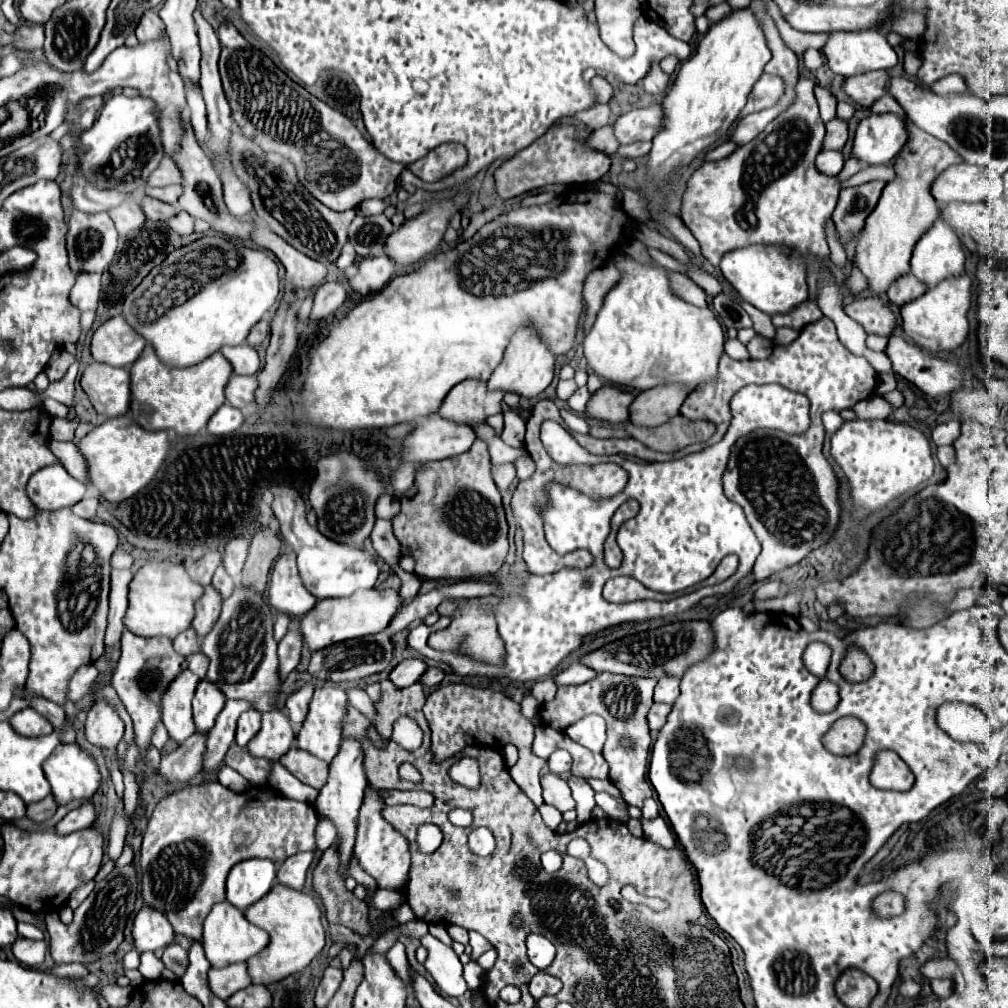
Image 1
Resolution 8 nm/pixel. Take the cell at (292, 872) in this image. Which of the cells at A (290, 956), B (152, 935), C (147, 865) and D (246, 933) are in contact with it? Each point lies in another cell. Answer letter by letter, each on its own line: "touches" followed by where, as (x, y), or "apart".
A: touches (289, 886)
B: apart
C: touches (295, 854)
D: apart

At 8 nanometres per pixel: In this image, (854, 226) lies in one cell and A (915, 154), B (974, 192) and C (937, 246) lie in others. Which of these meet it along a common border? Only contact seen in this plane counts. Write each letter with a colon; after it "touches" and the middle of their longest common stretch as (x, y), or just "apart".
A: touches (872, 211)
B: apart
C: apart

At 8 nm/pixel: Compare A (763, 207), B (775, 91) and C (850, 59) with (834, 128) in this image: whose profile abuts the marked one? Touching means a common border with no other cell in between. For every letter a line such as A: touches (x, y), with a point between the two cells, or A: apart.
A: touches (824, 136)
B: apart
C: apart

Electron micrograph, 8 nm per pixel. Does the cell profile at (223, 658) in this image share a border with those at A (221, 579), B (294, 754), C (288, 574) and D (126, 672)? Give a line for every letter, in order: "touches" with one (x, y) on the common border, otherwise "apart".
A: touches (232, 593)
B: apart
C: touches (269, 604)
D: apart

